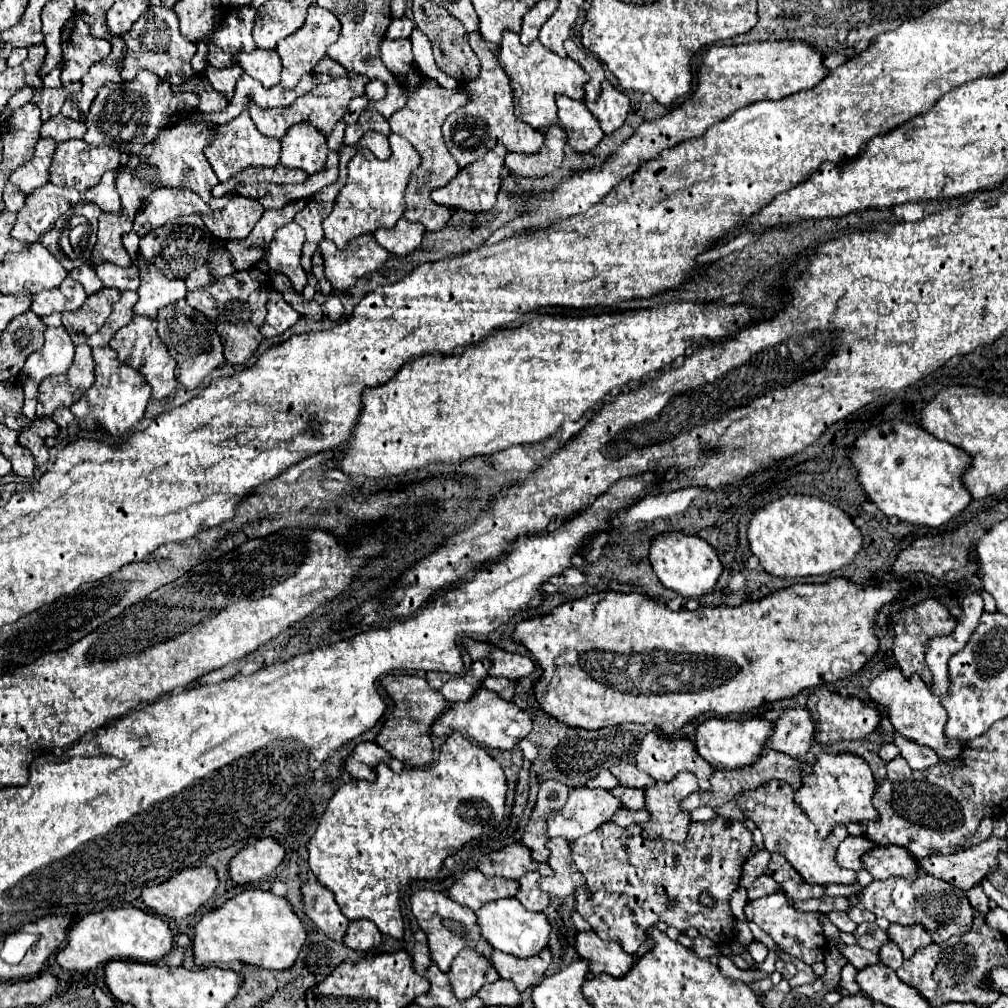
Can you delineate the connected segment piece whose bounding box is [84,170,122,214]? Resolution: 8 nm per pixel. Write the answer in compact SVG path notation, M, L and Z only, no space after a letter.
M110 170L102 176L100 184L92 190L88 190L84 194L84 198L88 202L94 202L96 206L100 206L102 212L108 212L108 214L120 214L122 212L122 206L120 206L120 196L118 196L118 190L116 190L116 178L118 178L118 170Z

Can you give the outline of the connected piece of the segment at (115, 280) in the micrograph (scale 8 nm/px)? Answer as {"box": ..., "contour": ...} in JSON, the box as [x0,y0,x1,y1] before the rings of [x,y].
{"box":[96,262,140,292],"contour":[[[102,262],[100,266],[96,266],[96,274],[104,282],[104,286],[118,288],[120,292],[138,290],[138,286],[140,286],[140,278],[138,278],[140,270],[136,270],[136,264],[122,268],[112,262]]]}

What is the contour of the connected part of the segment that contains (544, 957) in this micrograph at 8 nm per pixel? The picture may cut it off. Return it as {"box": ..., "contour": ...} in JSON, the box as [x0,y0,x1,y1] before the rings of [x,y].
{"box":[494,948,552,992],"contour":[[[546,948],[532,958],[516,958],[500,950],[494,952],[494,968],[502,978],[512,980],[518,992],[534,988],[542,980],[550,962],[552,962],[552,952]]]}

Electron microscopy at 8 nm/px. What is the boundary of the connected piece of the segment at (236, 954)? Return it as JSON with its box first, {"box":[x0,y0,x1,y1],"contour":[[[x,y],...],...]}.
{"box":[194,888,308,970],"contour":[[[252,888],[236,894],[222,908],[204,914],[194,926],[194,962],[198,966],[218,966],[238,960],[258,968],[288,970],[306,940],[308,932],[286,898]]]}

